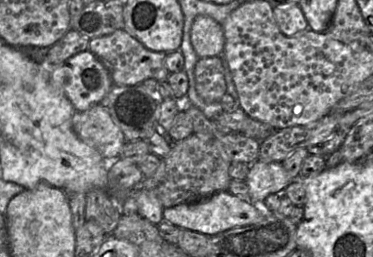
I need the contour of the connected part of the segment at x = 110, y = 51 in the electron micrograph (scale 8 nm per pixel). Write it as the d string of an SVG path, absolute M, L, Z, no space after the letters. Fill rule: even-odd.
M124 28L116 30L109 35L91 38L88 50L90 50L108 70L113 85L135 86L150 78L162 82L167 81L170 75L170 72L165 66L166 53L155 52L146 48Z

